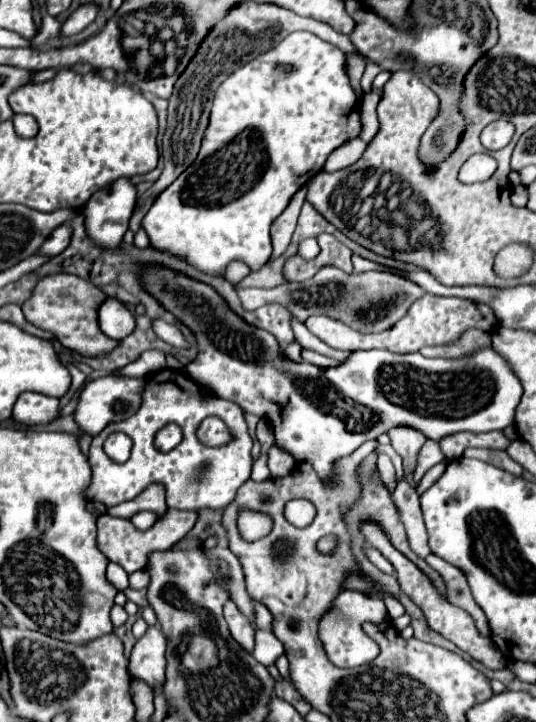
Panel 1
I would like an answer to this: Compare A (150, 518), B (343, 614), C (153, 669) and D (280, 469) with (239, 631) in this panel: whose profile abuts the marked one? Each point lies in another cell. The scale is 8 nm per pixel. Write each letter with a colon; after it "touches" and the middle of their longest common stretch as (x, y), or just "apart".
A: apart
B: apart
C: apart
D: apart

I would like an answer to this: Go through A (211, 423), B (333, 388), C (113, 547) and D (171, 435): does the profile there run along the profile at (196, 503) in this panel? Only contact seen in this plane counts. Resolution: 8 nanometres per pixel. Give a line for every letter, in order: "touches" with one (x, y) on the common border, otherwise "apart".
A: touches (223, 422)
B: touches (192, 380)
C: touches (184, 509)
D: touches (175, 445)

